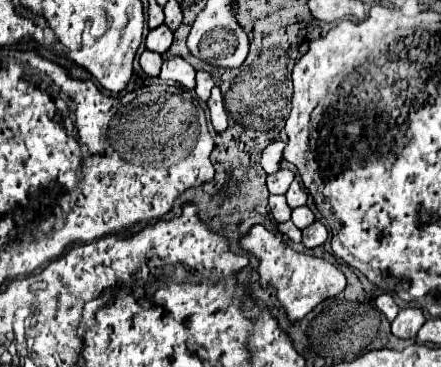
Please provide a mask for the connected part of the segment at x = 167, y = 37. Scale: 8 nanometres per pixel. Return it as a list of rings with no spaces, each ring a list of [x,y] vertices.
[[[159,25],[157,29],[151,29],[147,35],[147,49],[155,53],[165,53],[173,43],[173,31],[167,25]]]

